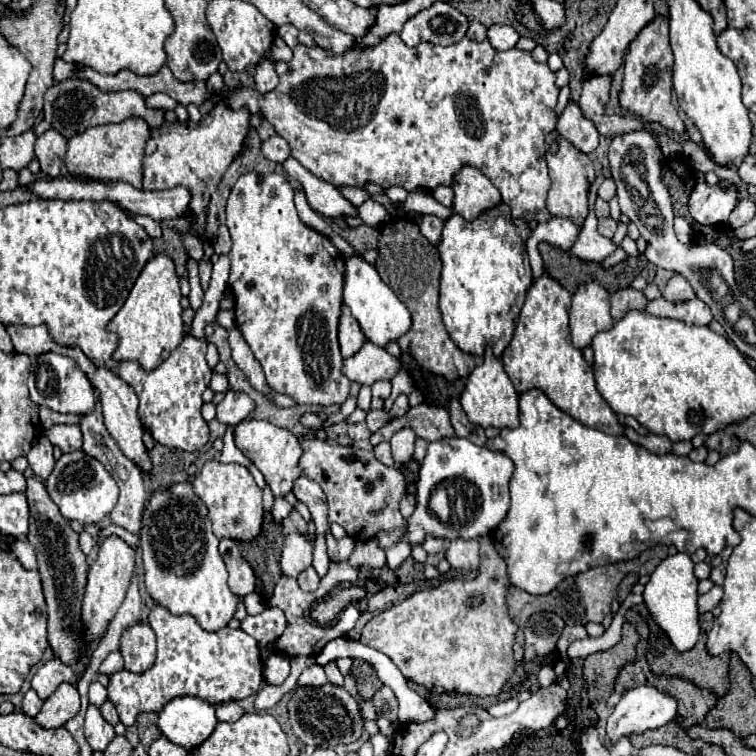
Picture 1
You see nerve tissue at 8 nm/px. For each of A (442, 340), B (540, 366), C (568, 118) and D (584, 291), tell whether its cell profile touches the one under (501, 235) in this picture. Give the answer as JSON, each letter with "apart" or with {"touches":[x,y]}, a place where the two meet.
{"A":{"touches":[440,311]},"B":{"touches":[524,301]},"C":"apart","D":"apart"}

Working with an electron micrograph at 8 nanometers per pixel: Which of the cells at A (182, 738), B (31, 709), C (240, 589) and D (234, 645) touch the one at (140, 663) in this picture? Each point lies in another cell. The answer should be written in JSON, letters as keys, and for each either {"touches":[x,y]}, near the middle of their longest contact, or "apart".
{"A":"apart","B":"apart","C":"apart","D":{"touches":[155,657]}}

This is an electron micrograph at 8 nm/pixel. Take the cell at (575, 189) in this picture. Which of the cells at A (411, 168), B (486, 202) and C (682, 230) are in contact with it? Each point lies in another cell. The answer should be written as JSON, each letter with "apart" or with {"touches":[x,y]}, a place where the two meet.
{"A":{"touches":[548,174]},"B":"apart","C":"apart"}

